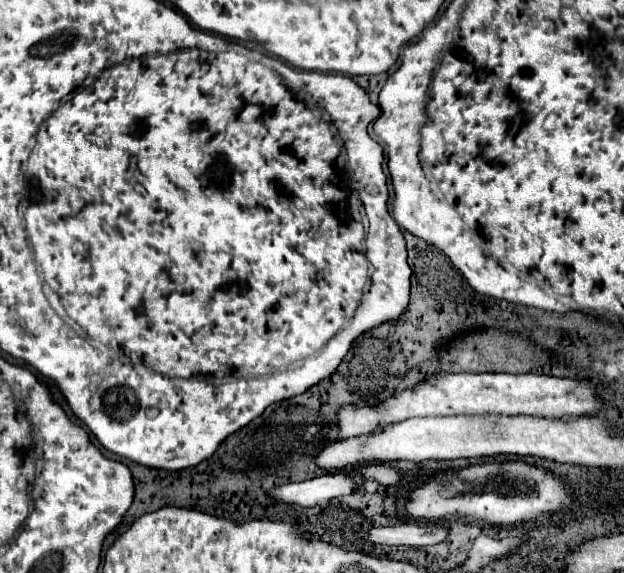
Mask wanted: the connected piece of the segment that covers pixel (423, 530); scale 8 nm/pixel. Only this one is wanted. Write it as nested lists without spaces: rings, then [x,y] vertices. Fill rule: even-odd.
[[[400,523],[394,527],[372,527],[366,533],[368,543],[384,543],[384,545],[434,545],[444,541],[446,529],[440,525],[428,525],[428,527],[418,527],[418,525],[408,525]]]

